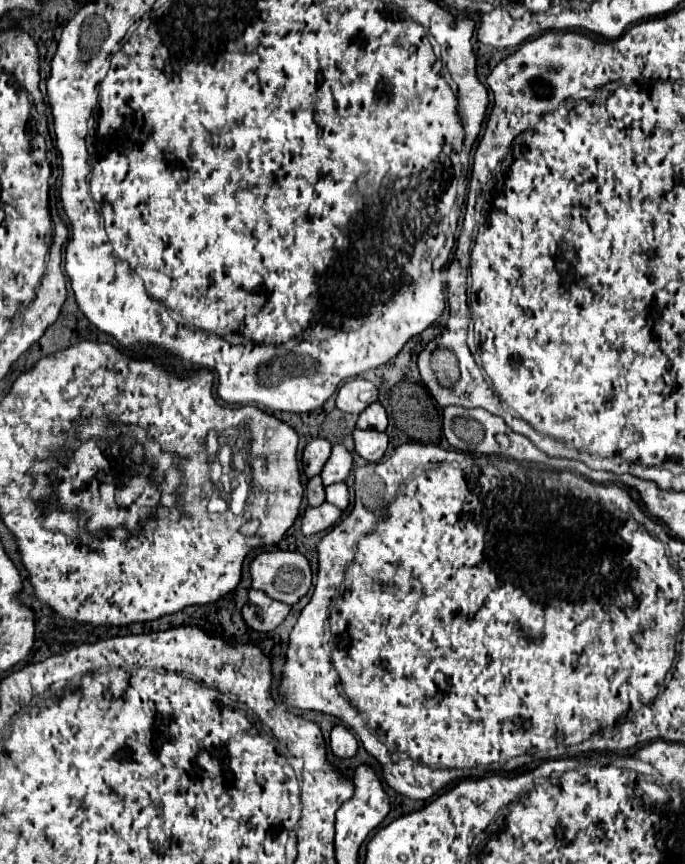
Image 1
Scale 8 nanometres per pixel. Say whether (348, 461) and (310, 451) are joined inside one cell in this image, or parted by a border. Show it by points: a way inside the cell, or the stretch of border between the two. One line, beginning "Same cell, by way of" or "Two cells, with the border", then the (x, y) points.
Two cells, with the border (320, 475), (322, 473), (323, 467), (326, 465), (326, 462), (328, 461), (328, 458), (330, 458), (333, 445)

